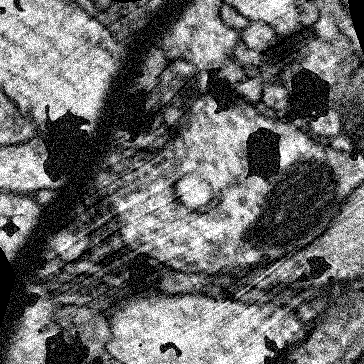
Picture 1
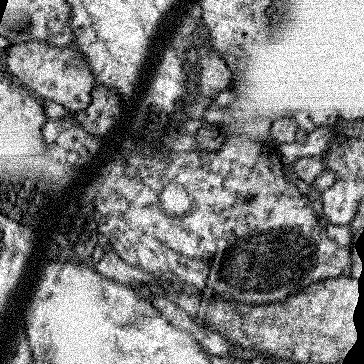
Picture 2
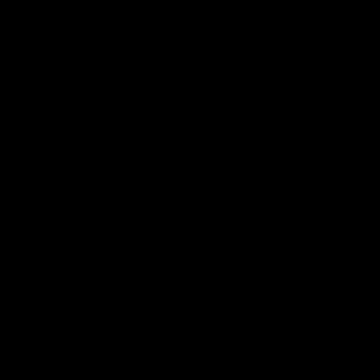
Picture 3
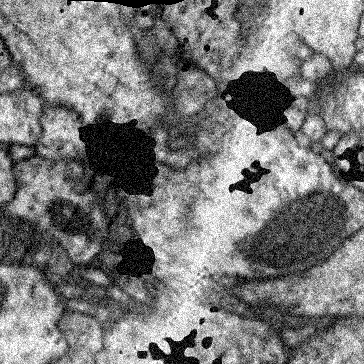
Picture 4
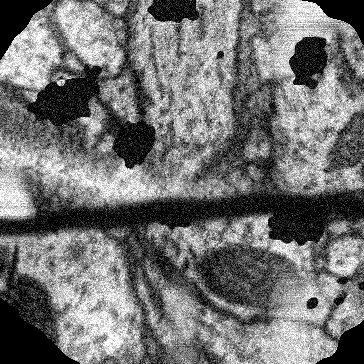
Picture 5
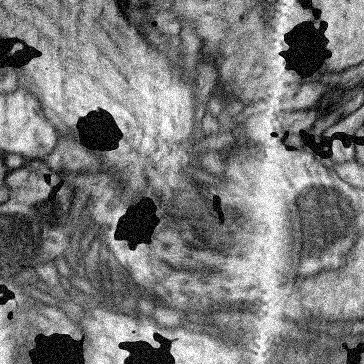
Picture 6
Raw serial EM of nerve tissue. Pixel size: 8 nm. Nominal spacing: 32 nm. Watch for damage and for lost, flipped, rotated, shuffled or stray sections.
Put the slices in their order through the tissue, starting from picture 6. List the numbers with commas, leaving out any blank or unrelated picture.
6, 5, 2, 1, 4

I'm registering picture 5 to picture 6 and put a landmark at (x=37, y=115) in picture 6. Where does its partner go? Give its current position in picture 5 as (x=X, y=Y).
(x=118, y=46)

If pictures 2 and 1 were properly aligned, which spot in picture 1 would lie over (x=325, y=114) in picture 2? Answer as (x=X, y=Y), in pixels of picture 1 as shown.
(x=261, y=38)

